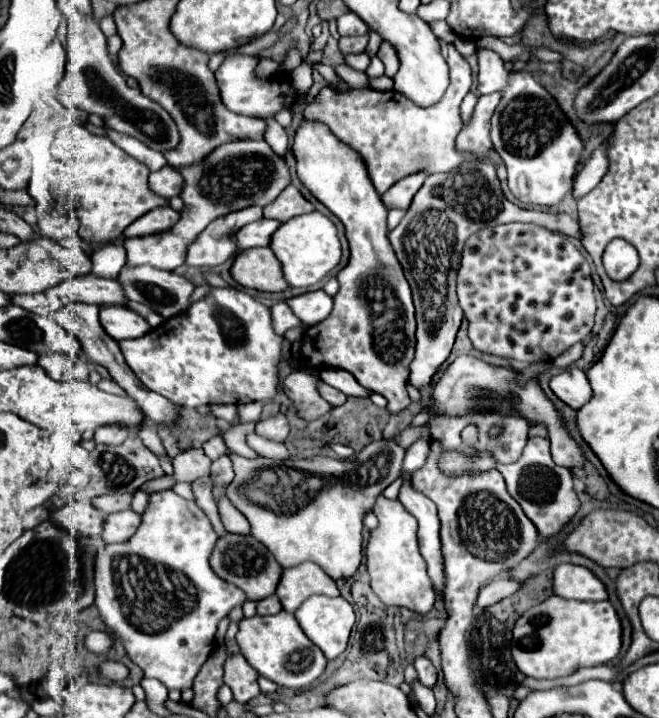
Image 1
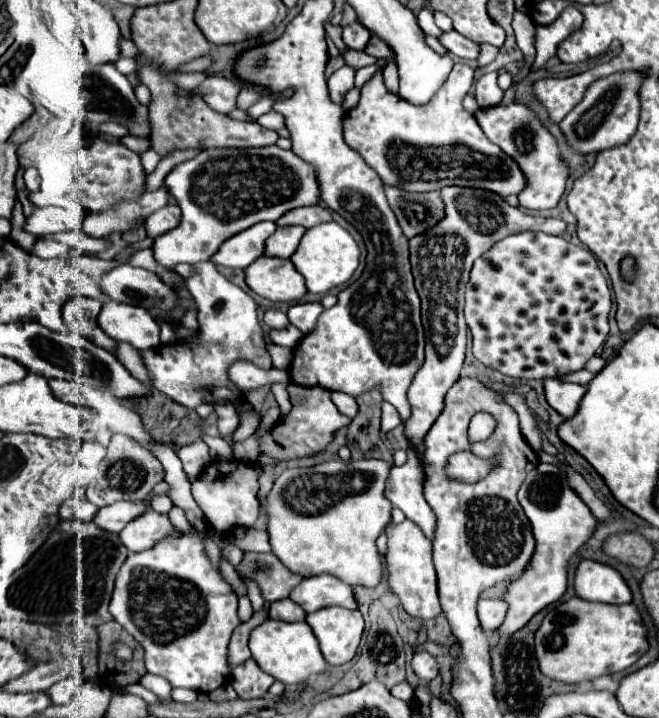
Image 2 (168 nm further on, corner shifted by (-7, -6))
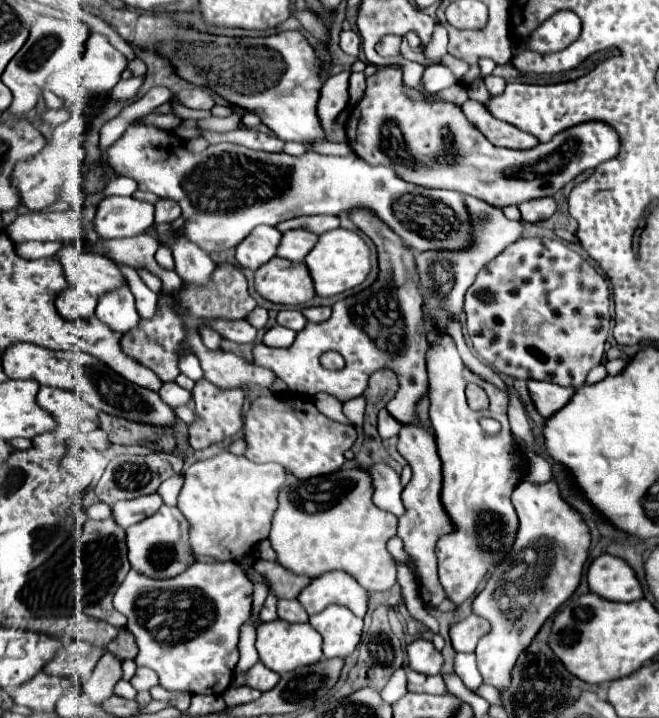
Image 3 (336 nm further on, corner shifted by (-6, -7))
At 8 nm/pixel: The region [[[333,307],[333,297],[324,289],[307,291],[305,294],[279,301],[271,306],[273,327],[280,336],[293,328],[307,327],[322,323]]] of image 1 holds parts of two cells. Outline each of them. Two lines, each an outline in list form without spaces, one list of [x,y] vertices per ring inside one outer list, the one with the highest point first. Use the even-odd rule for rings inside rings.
[[[324,289],[307,291],[285,302],[303,323],[308,324],[308,327],[322,323],[333,307],[333,297],[329,296]]]
[[[285,301],[274,303],[271,306],[271,314],[274,330],[280,336],[293,328],[301,328],[305,331],[308,327],[308,324],[303,323]]]

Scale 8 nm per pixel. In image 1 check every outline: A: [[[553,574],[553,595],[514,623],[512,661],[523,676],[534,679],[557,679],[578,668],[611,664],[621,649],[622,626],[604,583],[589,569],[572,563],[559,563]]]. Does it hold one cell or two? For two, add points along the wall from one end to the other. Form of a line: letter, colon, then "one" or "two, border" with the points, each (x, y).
A: two, border (553, 595), (581, 601), (608, 599)

